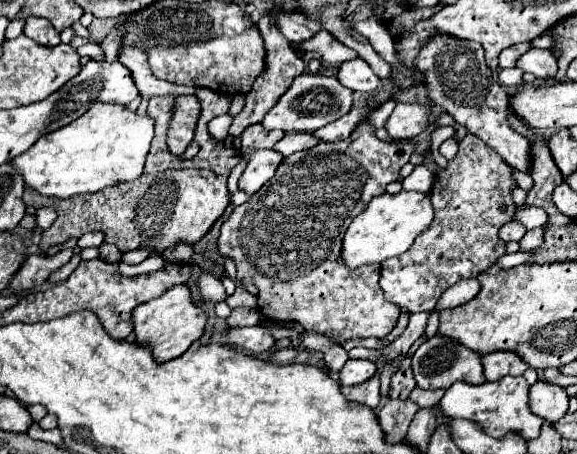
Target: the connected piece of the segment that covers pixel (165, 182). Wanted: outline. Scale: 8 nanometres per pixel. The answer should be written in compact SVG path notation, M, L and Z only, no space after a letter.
M198 88L196 96L200 98L202 104L202 116L198 120L196 130L200 152L192 160L184 160L180 156L170 154L166 146L166 128L170 124L176 96L154 96L150 100L148 114L156 122L156 136L146 156L144 172L138 180L110 186L90 196L72 196L66 200L50 196L46 198L26 188L24 204L36 208L52 206L58 212L56 222L42 232L40 250L46 252L54 244L62 244L68 238L80 238L82 234L92 230L102 230L106 236L104 242L114 244L122 252L136 248L152 248L156 252L164 252L176 242L196 244L230 204L230 192L226 188L226 180L230 176L230 170L240 162L240 150L226 148L222 140L212 138L208 132L208 122L228 112L230 98L226 94L212 92L208 88Z

